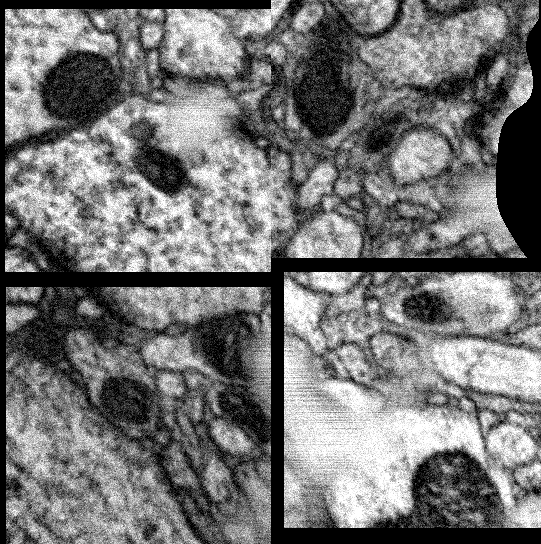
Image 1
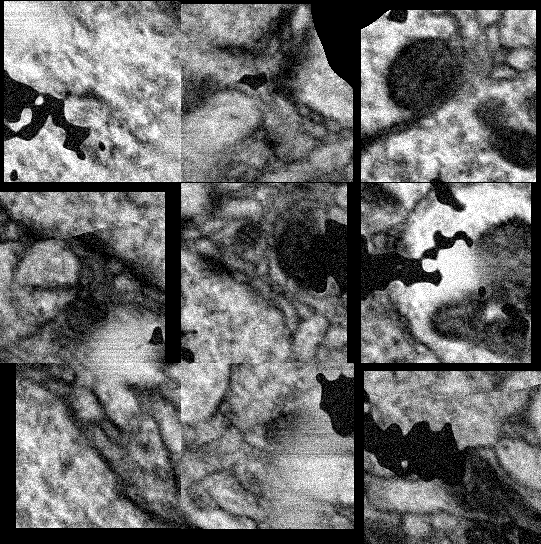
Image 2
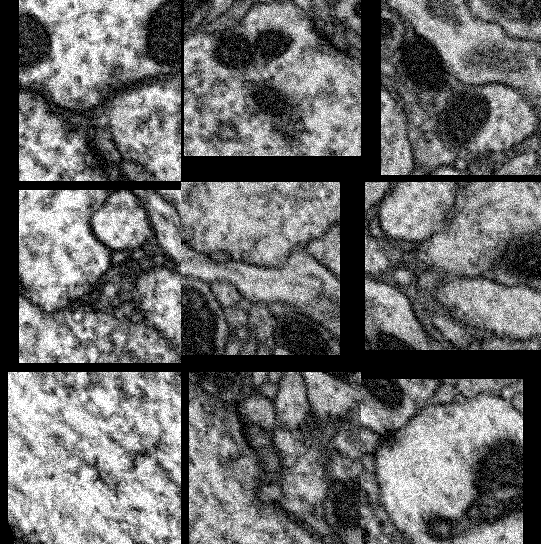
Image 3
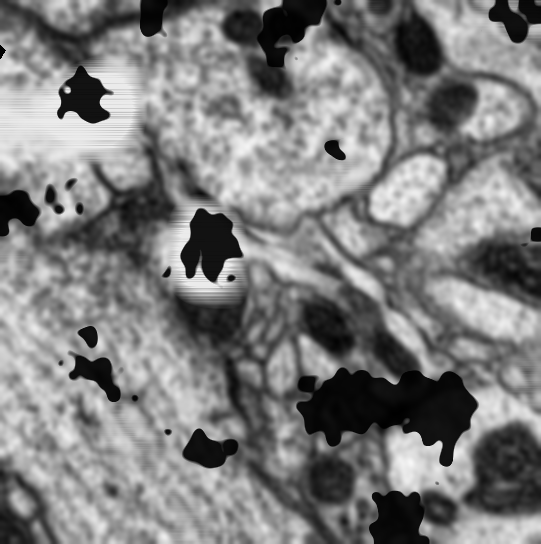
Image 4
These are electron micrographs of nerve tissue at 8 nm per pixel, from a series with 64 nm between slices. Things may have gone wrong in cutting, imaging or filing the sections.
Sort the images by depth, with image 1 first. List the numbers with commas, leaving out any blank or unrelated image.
1, 2, 4, 3

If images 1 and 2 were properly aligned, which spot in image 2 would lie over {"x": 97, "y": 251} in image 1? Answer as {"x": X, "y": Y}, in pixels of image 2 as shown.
{"x": 130, "y": 231}

